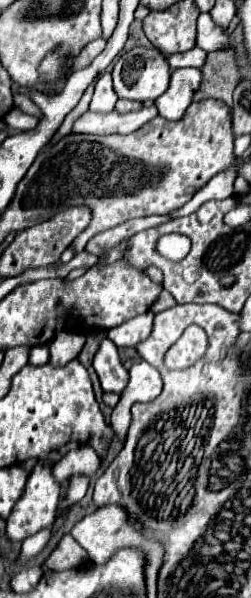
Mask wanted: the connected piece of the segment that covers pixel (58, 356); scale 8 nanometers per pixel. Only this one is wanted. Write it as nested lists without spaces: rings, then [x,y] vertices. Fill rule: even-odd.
[[[57,332],[57,336],[49,342],[51,350],[51,364],[67,364],[69,360],[77,358],[85,344],[85,336],[71,334],[71,332]]]

